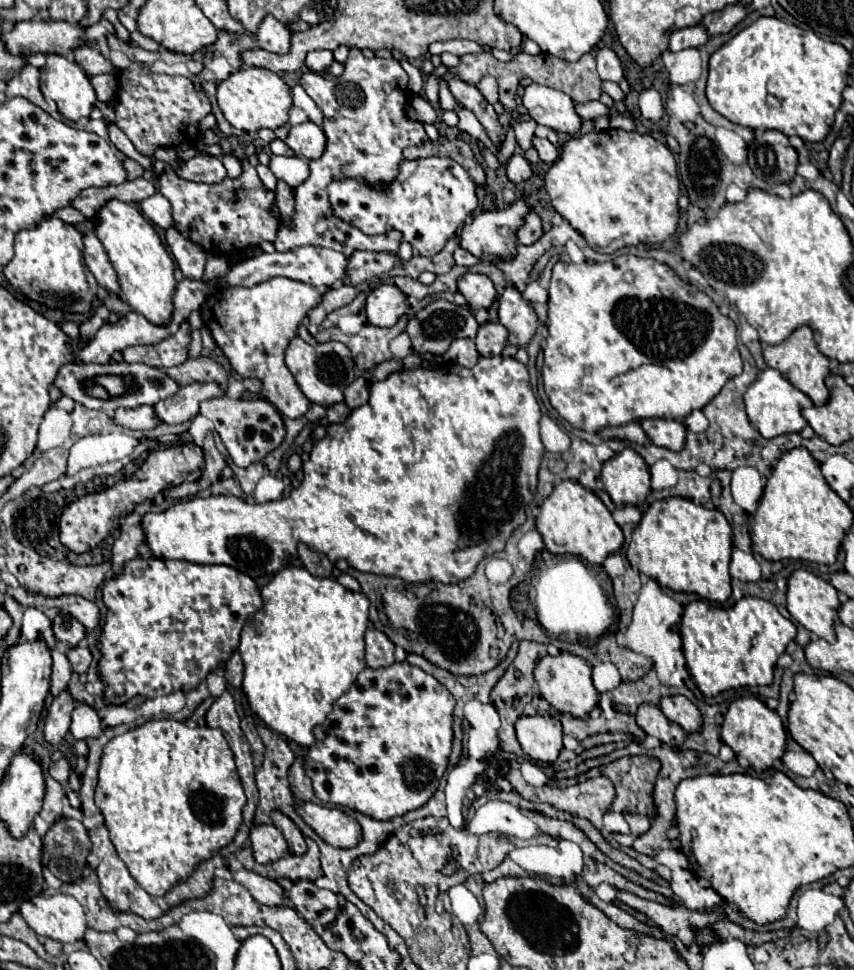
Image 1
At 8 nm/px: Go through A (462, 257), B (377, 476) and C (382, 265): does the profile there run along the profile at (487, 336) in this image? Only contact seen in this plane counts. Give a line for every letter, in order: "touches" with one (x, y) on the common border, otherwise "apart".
A: apart
B: touches (491, 355)
C: apart

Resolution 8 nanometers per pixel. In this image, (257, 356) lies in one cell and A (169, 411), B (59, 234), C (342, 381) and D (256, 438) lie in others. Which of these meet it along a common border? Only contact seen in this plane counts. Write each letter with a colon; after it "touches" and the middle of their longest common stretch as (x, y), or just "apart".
A: apart
B: apart
C: touches (291, 372)
D: touches (274, 405)

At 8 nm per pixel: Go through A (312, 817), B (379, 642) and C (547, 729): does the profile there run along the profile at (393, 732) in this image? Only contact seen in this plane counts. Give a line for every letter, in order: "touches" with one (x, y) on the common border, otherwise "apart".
A: touches (330, 805)
B: touches (381, 666)
C: apart

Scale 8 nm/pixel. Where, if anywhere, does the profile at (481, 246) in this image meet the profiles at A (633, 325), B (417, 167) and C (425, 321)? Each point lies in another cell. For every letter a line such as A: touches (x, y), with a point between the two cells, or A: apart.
A: apart
B: touches (466, 220)
C: apart

